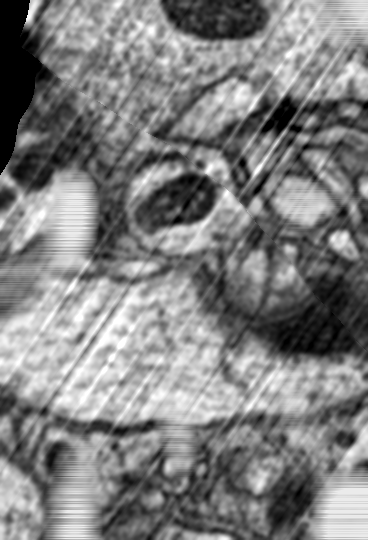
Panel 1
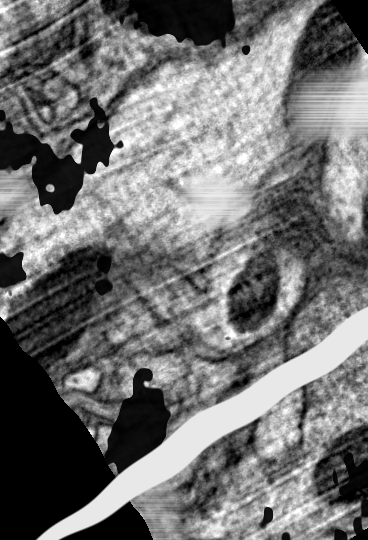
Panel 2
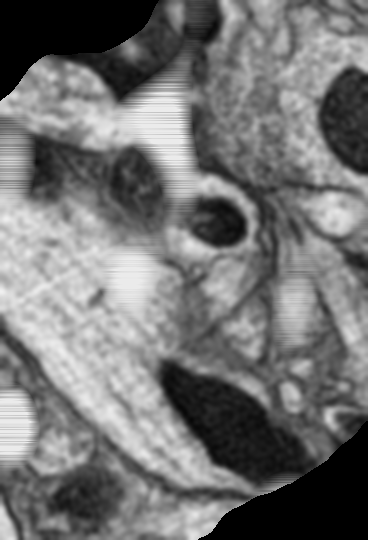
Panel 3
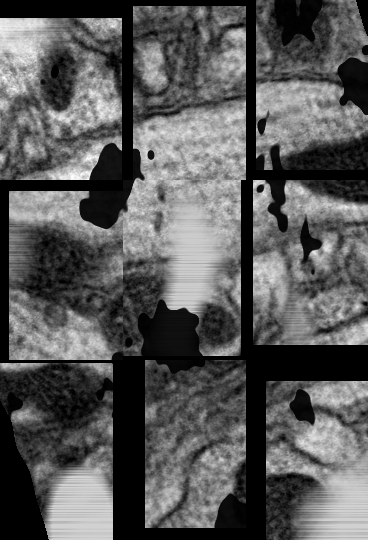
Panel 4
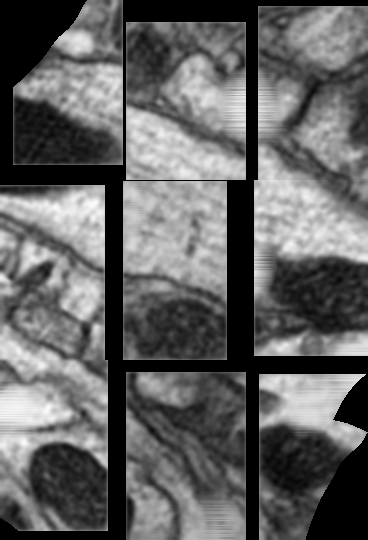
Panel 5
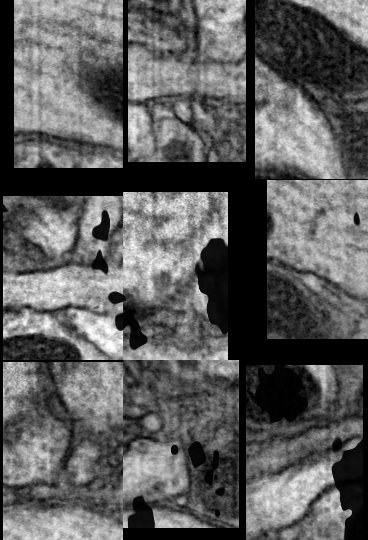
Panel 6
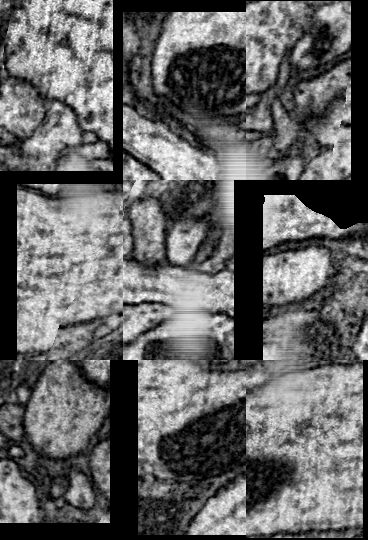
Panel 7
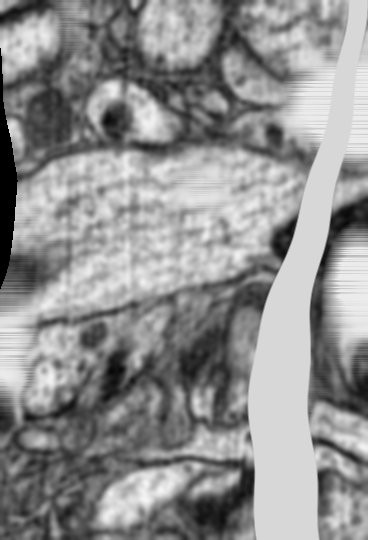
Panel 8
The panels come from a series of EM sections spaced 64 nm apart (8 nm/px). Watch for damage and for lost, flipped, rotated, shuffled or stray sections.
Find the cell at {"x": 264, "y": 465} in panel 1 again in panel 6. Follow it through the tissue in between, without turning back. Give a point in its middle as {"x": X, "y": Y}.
{"x": 151, "y": 471}

